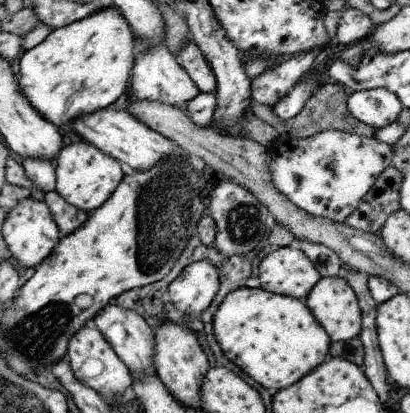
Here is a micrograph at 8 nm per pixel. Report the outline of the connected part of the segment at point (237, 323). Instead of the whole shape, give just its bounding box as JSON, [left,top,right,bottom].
[214,287,332,392]

